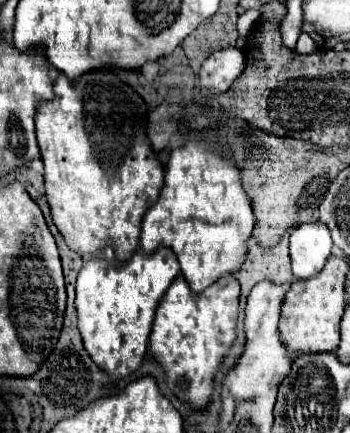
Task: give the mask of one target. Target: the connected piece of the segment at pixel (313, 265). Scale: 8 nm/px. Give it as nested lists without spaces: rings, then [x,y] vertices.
[[[304,222],[290,234],[290,258],[294,278],[316,276],[332,252],[332,236],[322,222]]]

